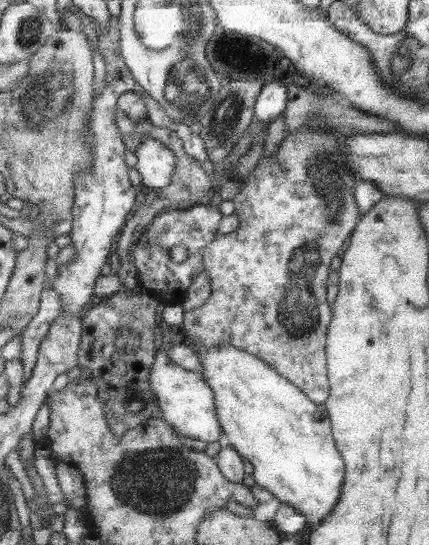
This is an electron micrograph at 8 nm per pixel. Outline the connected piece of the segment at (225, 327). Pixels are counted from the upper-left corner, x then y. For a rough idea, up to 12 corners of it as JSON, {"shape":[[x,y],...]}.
{"shape":[[344,137],[260,158],[205,249],[196,347],[330,397],[330,263],[361,217]]}

